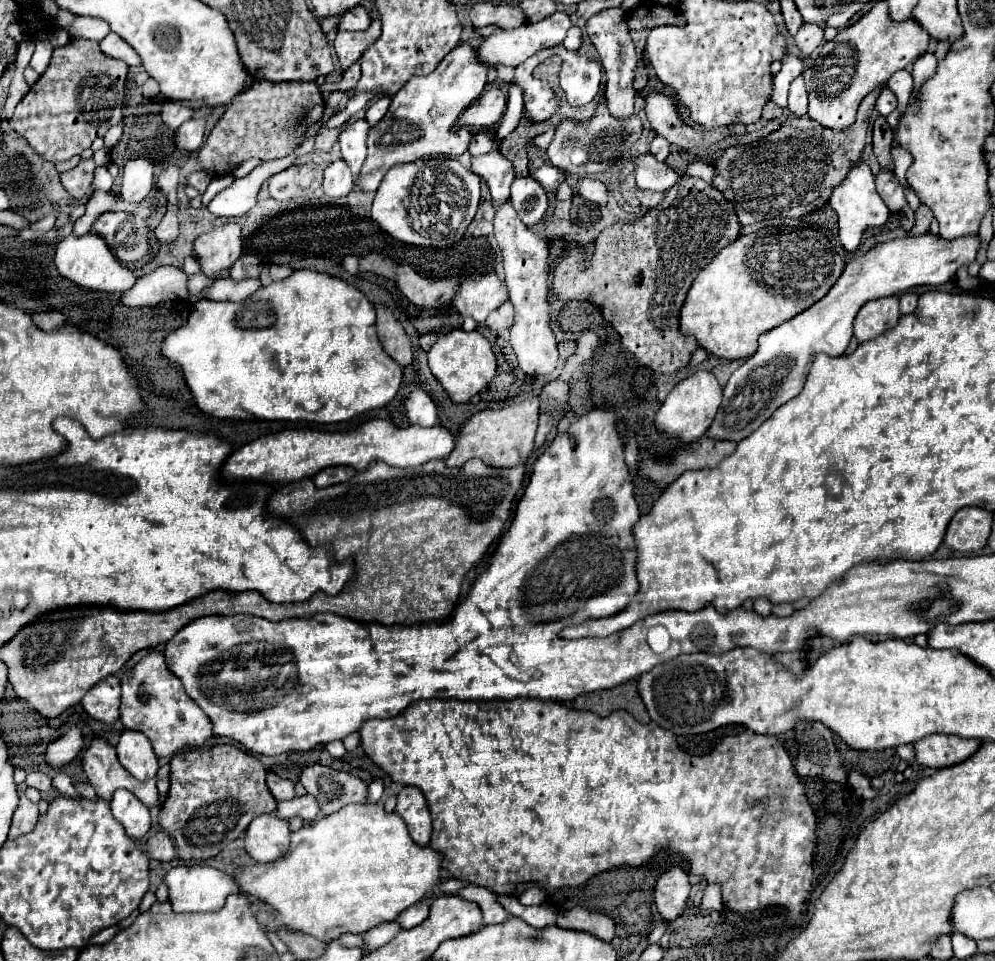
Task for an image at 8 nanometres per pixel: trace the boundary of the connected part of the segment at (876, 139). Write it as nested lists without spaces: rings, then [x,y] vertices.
[[[877,116],[875,124],[873,124],[873,152],[877,156],[881,169],[894,171],[894,162],[889,156],[891,142],[893,142],[893,132],[891,132],[885,116]]]

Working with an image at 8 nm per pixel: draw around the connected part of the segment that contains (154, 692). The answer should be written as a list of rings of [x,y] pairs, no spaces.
[[[151,650],[147,656],[143,656],[131,670],[127,670],[125,674],[121,674],[121,722],[125,724],[125,728],[129,730],[139,730],[143,732],[151,744],[153,750],[159,758],[173,758],[175,754],[183,752],[183,750],[195,750],[201,748],[203,744],[209,742],[209,738],[213,736],[211,732],[211,720],[209,716],[195,704],[195,700],[191,700],[181,684],[181,680],[167,668],[165,656],[159,650]]]

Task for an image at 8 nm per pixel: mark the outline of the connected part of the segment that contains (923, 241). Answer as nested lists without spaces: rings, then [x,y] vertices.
[[[931,232],[921,236],[905,234],[903,238],[877,244],[865,256],[847,262],[845,272],[829,290],[829,294],[819,300],[819,304],[813,304],[807,308],[807,312],[795,316],[795,320],[787,320],[759,336],[759,350],[755,356],[747,358],[723,388],[719,412],[705,436],[731,442],[747,438],[781,404],[801,392],[815,354],[825,352],[829,356],[841,356],[845,352],[849,340],[853,338],[853,320],[863,304],[873,298],[903,294],[923,284],[945,284],[961,264],[971,264],[975,260],[979,242],[979,236],[945,240]]]

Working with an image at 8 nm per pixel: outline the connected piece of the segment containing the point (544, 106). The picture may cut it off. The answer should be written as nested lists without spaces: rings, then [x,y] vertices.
[[[553,46],[549,50],[537,52],[537,54],[525,60],[523,64],[519,64],[517,70],[515,70],[515,84],[519,84],[523,88],[527,112],[537,122],[547,120],[549,116],[553,116],[555,110],[557,110],[557,106],[559,106],[559,100],[555,98],[551,86],[545,84],[545,82],[541,82],[541,80],[535,80],[531,76],[531,72],[535,70],[537,64],[541,64],[549,56],[557,54],[569,54],[569,58],[573,58],[573,62],[579,62],[581,60],[577,56],[577,52],[569,52],[564,46]]]

